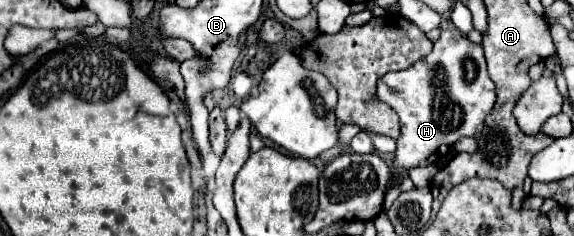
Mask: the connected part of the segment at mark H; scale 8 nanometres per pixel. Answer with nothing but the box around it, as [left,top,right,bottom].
[377,28,495,170]

